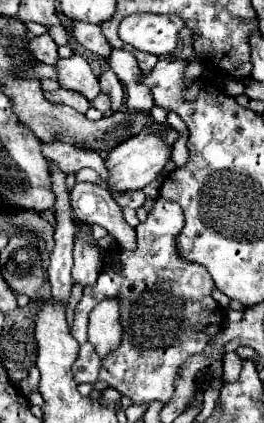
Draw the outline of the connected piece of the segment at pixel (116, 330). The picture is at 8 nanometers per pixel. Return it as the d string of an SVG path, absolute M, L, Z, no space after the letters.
M105 300L91 312L91 316L89 316L89 342L97 348L99 356L109 354L121 342L117 300Z

